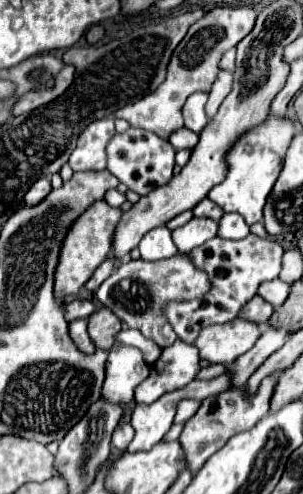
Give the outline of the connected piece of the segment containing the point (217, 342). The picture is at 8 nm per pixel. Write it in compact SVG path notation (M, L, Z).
M236 318L228 324L206 326L196 338L200 358L210 364L232 364L240 354L250 350L260 338L260 328L254 322Z

